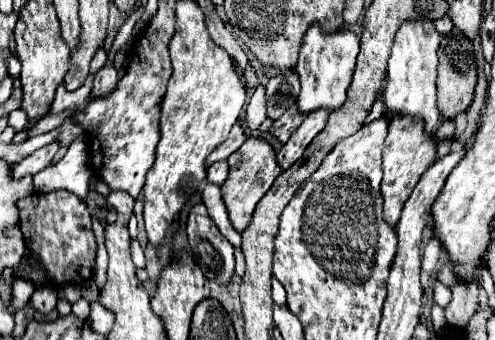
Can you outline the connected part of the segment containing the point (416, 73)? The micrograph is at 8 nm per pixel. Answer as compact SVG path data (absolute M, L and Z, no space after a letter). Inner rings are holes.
M430 20L402 24L394 38L392 54L388 60L386 88L382 94L382 100L392 114L408 114L408 116L422 118L424 130L432 138L436 136L436 130L442 122L442 114L436 104L438 46L440 46L440 34L436 34L436 28Z

